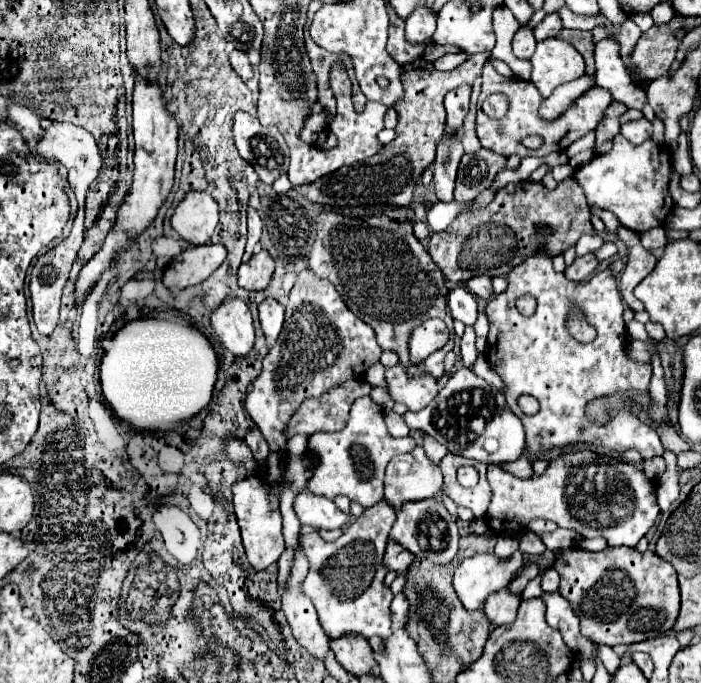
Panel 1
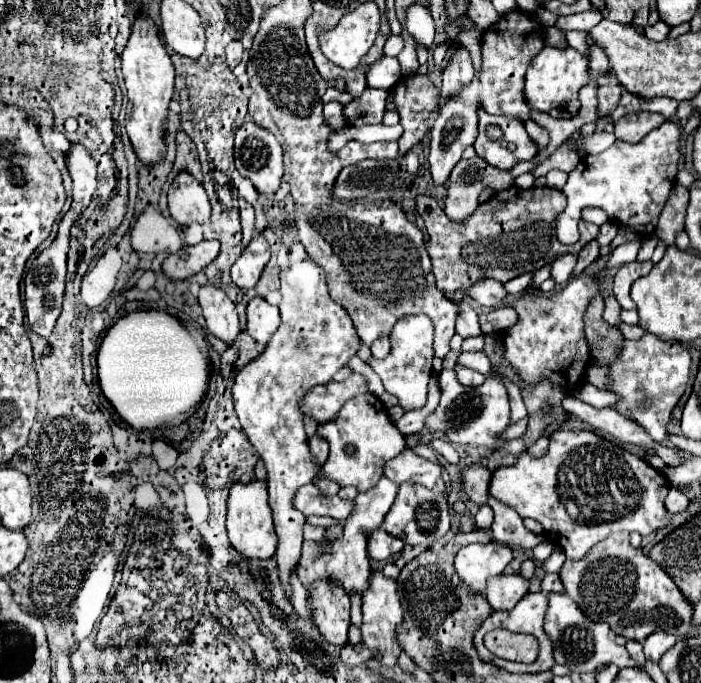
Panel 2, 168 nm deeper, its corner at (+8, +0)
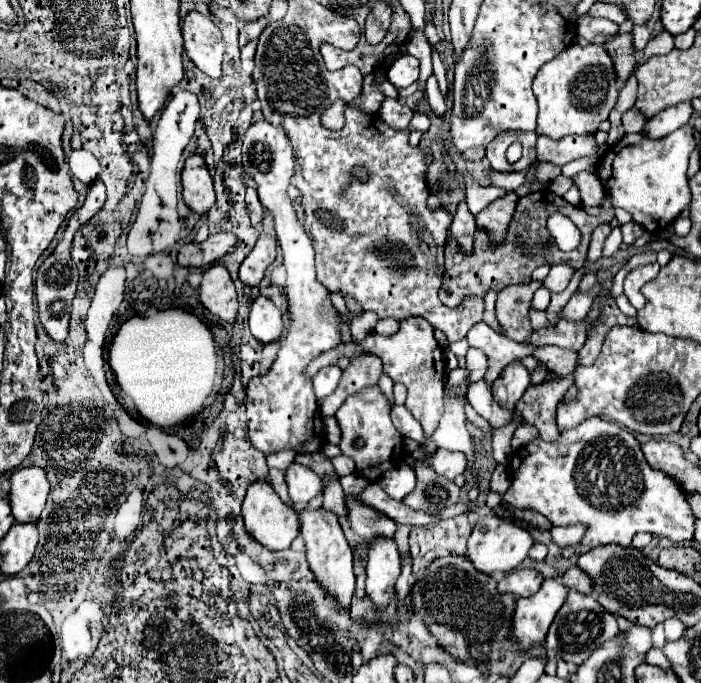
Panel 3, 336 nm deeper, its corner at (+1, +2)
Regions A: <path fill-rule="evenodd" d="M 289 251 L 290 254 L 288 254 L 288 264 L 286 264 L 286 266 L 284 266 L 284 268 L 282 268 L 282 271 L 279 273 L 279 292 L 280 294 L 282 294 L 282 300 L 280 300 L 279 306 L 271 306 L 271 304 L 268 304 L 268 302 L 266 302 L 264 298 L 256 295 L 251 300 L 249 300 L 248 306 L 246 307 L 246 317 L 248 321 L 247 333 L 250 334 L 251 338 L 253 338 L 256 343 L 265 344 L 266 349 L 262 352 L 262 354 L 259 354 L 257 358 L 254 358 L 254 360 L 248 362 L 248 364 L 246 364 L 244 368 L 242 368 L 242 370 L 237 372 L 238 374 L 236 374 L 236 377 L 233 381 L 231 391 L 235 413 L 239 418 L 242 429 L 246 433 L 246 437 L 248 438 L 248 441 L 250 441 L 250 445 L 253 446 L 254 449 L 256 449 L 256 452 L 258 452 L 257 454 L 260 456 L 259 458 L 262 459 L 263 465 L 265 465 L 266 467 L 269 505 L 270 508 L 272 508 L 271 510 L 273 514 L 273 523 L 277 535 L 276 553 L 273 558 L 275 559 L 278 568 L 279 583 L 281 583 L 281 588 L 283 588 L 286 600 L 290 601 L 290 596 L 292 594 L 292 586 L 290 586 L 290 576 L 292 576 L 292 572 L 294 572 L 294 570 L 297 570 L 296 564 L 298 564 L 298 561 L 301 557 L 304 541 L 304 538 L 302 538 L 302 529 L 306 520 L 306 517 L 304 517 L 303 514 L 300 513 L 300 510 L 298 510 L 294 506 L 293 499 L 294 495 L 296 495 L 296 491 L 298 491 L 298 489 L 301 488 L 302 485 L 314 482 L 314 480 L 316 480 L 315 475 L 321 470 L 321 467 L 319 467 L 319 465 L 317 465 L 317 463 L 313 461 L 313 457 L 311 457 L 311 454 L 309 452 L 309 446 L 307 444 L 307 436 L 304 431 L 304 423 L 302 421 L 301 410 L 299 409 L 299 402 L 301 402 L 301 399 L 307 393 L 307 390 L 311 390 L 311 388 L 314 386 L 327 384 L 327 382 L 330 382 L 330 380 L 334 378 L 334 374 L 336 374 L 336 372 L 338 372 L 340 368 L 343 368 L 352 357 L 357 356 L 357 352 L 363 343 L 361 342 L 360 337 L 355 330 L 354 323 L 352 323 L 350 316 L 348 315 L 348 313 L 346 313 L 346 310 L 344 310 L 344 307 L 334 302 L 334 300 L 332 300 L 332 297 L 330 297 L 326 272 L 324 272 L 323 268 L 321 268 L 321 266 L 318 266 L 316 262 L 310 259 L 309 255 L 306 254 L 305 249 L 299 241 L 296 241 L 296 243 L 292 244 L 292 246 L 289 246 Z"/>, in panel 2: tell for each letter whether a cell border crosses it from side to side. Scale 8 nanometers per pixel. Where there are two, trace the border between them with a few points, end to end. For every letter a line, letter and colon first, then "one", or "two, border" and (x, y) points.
A: two, border (279, 306), (279, 326), (265, 345)

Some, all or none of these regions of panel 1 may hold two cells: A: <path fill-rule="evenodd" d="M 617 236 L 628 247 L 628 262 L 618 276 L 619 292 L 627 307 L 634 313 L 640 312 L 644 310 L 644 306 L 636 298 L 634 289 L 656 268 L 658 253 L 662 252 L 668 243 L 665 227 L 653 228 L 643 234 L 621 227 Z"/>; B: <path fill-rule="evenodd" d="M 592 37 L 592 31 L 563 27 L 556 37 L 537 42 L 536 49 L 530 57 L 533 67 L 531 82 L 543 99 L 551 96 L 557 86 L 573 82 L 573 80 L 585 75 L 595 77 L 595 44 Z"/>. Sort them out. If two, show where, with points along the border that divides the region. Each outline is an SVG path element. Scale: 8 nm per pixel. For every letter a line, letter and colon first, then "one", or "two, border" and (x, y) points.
A: two, border (639, 234), (639, 241), (646, 248), (657, 254)
B: two, border (555, 37), (567, 41), (582, 56), (585, 64), (585, 74)

